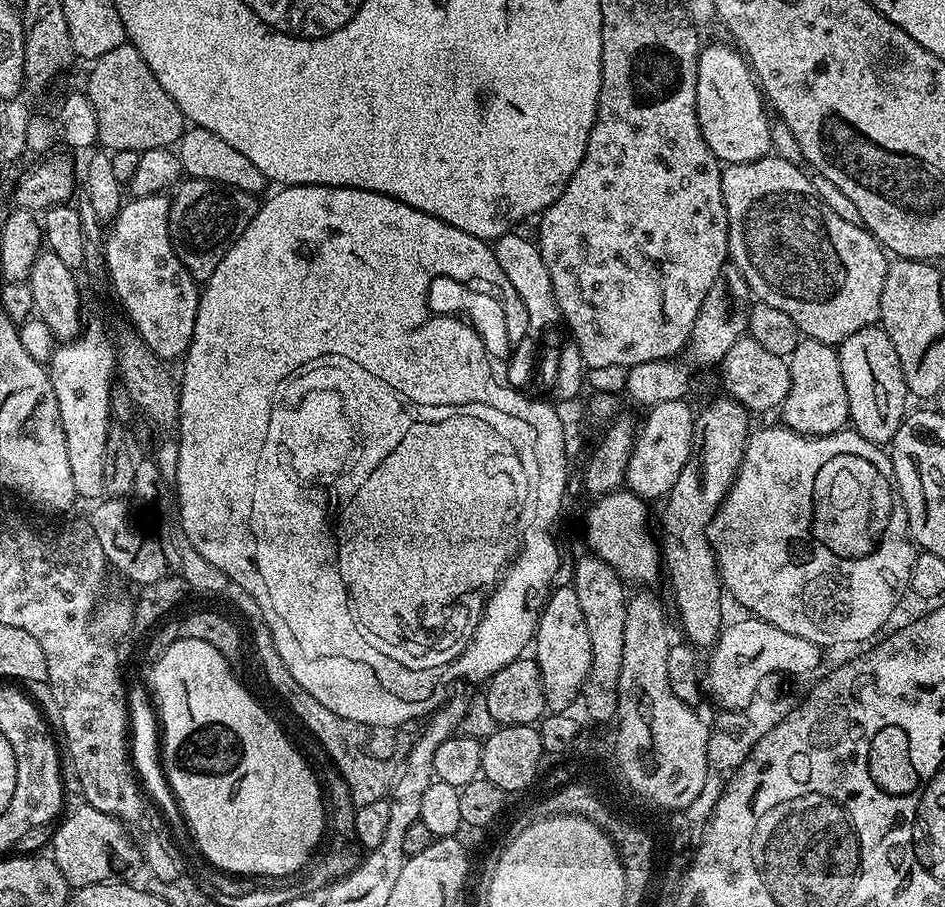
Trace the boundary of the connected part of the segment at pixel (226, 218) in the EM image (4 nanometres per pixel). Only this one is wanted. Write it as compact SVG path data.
M191 178L185 179L175 192L176 197L173 195L170 200L172 209L168 215L170 242L182 266L186 266L195 280L203 282L210 278L210 274L214 274L214 270L218 270L218 262L226 258L230 246L242 238L242 230L250 226L250 218L254 218L261 201L246 190Z

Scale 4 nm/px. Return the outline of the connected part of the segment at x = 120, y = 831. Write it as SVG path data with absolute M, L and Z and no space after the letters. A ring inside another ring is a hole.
M85 806L68 812L54 829L56 833L52 836L50 857L65 876L65 882L73 889L115 881L123 877L120 875L135 860L137 863L138 852L133 841L132 844L128 841L129 833L125 825L115 820L110 814L102 814L102 810Z

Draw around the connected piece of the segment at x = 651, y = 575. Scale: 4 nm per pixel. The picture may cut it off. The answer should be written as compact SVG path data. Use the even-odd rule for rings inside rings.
M627 490L611 492L591 503L584 516L587 551L610 565L620 575L621 581L629 585L652 586L662 576L662 553L653 529L652 532L648 529L649 505Z

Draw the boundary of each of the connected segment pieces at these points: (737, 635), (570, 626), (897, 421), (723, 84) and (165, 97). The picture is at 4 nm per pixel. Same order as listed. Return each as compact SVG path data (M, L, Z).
M744 618L748 620L736 620L725 623L720 629L720 636L710 649L708 664L706 660L706 692L713 696L724 708L729 708L732 712L740 712L743 708L751 709L756 696L756 691L760 688L760 683L764 679L771 677L776 670L786 669L789 671L801 672L813 666L821 666L822 652L821 645L810 642L806 638L798 638L798 634L786 634L786 630L778 630L778 626L766 623L765 620L755 618Z
M571 586L560 587L553 587L552 595L544 603L534 637L534 659L542 674L548 712L568 712L571 704L581 699L590 670L590 630L586 630L586 618L578 603L578 594Z
M883 327L863 328L838 345L842 382L846 382L848 419L854 431L872 444L891 445L898 426L903 422L909 407L910 393L894 342L885 334Z
M705 43L698 58L698 126L702 130L702 138L706 138L706 146L710 146L716 159L725 165L754 162L773 151L773 121L768 120L769 109L762 89L745 57L733 52Z
M125 42L102 54L91 68L86 95L97 119L97 141L109 153L172 148L184 135L186 121L182 110L178 110L174 98L162 90L158 78L154 78L150 66L146 66L133 44Z

